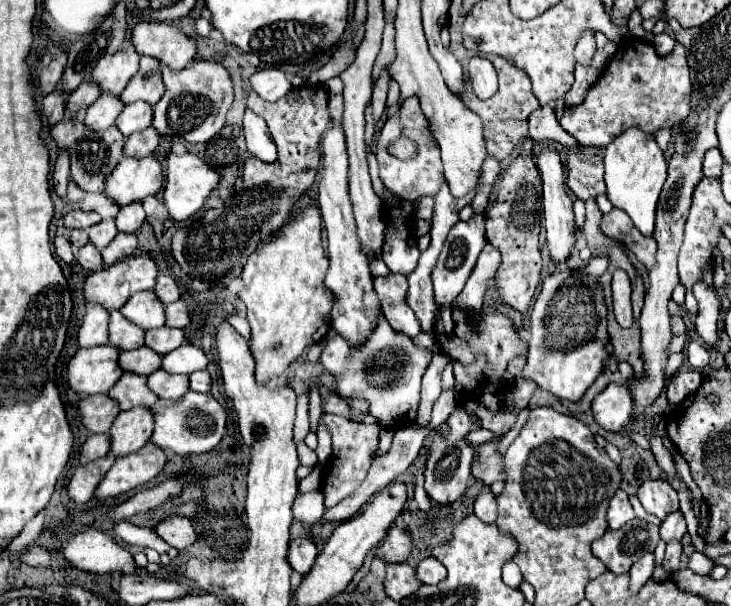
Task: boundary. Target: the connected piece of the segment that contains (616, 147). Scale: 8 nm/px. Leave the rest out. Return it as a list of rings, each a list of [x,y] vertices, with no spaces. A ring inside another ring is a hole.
[[[639,127],[623,131],[615,141],[605,147],[605,185],[607,197],[613,207],[623,209],[635,227],[647,237],[653,235],[655,227],[655,207],[661,187],[667,179],[667,161],[659,149],[653,135],[643,133]]]

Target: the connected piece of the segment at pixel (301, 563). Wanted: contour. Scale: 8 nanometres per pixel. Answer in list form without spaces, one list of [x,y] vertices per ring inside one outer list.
[[[309,537],[291,539],[287,561],[297,573],[307,575],[315,563],[315,559],[317,559],[317,547]]]

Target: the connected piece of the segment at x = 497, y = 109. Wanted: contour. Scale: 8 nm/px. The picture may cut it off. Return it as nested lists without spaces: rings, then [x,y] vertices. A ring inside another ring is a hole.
[[[485,55],[485,59],[489,59],[493,63],[493,67],[497,69],[499,91],[487,101],[479,101],[475,97],[469,99],[471,87],[469,87],[469,81],[465,81],[463,103],[473,113],[477,113],[481,117],[483,125],[485,125],[485,141],[487,141],[489,155],[493,155],[493,157],[503,161],[503,159],[507,159],[511,155],[513,149],[517,149],[525,139],[529,139],[527,117],[529,117],[531,111],[535,111],[539,107],[539,101],[535,101],[535,95],[531,91],[531,81],[529,81],[529,77],[523,71],[513,69],[513,65],[507,65],[507,61],[503,61],[501,57],[495,57],[495,55]]]

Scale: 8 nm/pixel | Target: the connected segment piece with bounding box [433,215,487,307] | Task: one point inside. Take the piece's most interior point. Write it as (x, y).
(464, 244)

